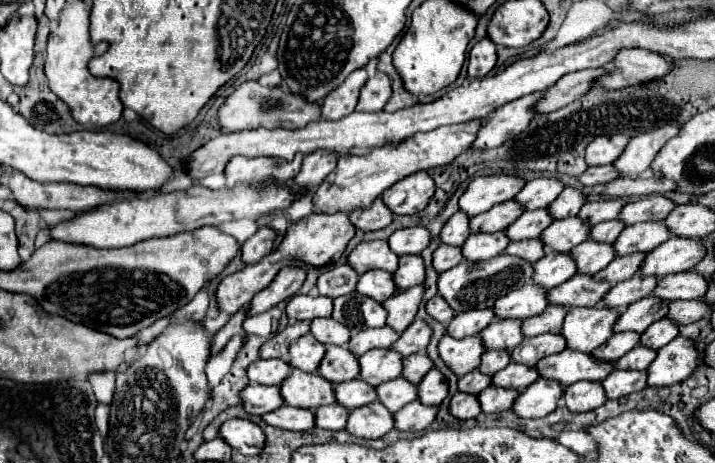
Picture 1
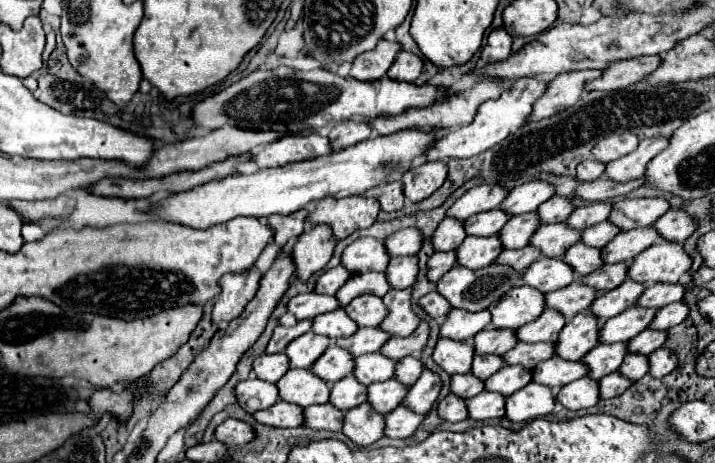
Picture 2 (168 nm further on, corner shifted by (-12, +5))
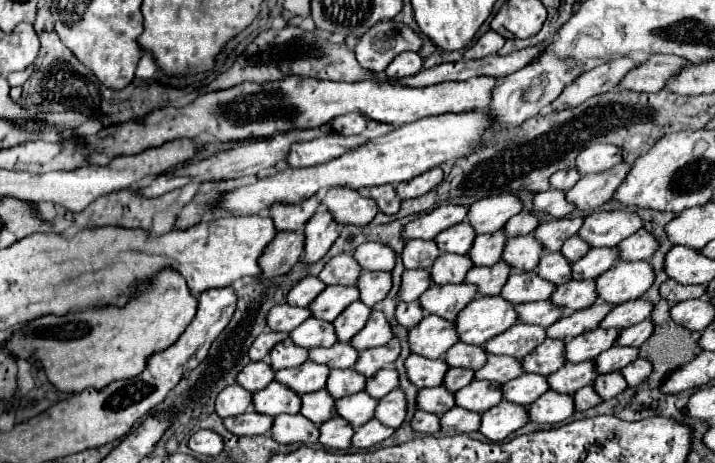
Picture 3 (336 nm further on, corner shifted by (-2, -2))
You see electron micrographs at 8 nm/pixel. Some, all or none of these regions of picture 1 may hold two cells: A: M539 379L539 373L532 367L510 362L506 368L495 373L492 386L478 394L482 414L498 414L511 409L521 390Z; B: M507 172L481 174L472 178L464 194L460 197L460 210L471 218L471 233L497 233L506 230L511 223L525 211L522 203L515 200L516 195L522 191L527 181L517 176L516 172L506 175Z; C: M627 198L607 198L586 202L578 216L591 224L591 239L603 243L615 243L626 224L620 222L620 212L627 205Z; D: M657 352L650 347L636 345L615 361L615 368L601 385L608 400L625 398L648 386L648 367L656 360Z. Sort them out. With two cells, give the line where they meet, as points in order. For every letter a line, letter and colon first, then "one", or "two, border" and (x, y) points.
A: two, border (492, 385), (518, 388), (520, 390)
B: two, border (514, 199), (498, 202), (488, 210), (471, 218)
C: two, border (619, 218), (604, 220), (591, 226)
D: two, border (615, 368), (631, 368), (646, 370)

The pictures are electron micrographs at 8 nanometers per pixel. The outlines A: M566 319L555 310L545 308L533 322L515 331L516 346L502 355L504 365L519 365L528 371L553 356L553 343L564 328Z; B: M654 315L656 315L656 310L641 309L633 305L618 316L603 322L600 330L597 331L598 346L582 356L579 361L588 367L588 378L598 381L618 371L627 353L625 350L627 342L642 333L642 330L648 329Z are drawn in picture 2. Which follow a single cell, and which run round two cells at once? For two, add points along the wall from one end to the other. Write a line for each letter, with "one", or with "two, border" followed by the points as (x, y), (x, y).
A: two, border (517, 341), (523, 341), (526, 344), (536, 344), (539, 341), (550, 341), (552, 343)
B: two, border (599, 343), (613, 343), (626, 343)

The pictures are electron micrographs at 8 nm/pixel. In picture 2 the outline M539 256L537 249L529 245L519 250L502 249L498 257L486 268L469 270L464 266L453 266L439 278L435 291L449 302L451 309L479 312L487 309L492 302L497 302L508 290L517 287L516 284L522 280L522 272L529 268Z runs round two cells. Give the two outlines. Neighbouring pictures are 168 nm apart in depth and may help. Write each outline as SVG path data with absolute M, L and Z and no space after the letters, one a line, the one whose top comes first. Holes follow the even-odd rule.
M527 245L519 250L502 249L498 257L492 261L495 265L506 265L509 269L514 269L517 273L521 273L529 268L539 257L537 249Z
M491 264L479 270L469 270L464 266L453 266L436 283L436 289L445 301L449 302L451 309L457 308L467 312L479 312L487 309L492 302L497 302L508 290L517 287L516 284L522 280L522 272L517 273L506 265Z

